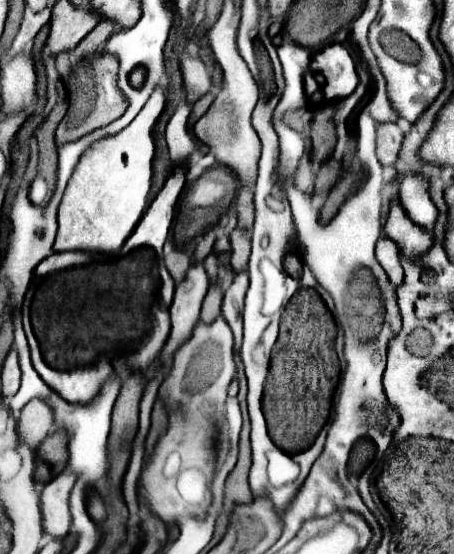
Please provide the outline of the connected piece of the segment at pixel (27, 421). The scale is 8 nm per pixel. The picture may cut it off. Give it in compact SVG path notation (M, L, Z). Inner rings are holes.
M43 400L29 402L21 410L21 418L17 422L19 442L25 442L27 446L39 446L51 432L53 418L51 410Z

